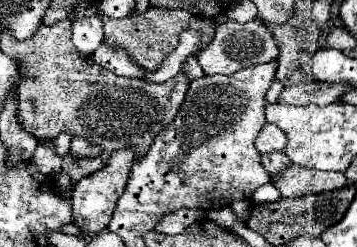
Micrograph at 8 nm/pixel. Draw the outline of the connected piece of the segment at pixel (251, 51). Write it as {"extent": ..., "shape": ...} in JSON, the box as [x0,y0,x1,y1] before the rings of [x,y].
{"extent":[197,18,279,74],"shape":[[[257,18],[247,24],[237,24],[237,22],[225,20],[217,26],[217,32],[215,32],[211,44],[199,52],[197,60],[199,60],[205,74],[233,74],[233,72],[247,68],[251,64],[269,62],[277,54],[279,54],[279,48],[273,40],[273,34]]]}

